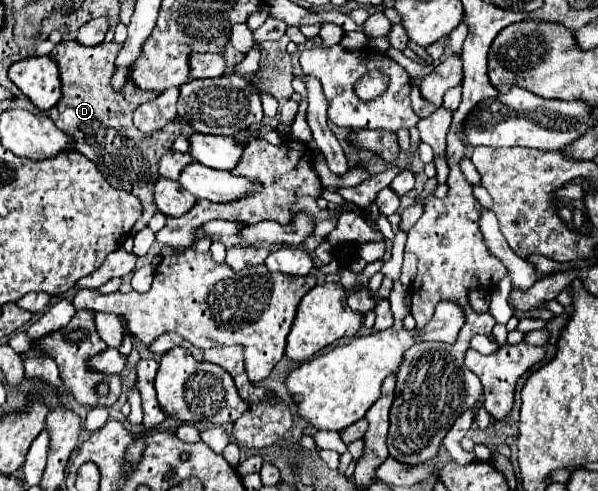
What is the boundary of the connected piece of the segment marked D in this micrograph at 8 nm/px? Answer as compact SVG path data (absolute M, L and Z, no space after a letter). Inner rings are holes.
M65 39L59 45L55 45L51 59L57 63L59 73L61 73L61 101L57 103L59 117L55 125L63 131L69 133L75 139L75 149L89 157L97 169L109 177L107 181L125 191L133 191L135 197L139 197L143 205L143 213L137 219L137 223L131 229L131 235L145 229L149 219L155 215L157 207L153 201L153 185L159 179L157 177L157 161L161 155L165 155L171 149L173 139L181 135L181 123L171 121L167 127L155 133L141 133L133 125L133 111L151 99L157 97L157 93L145 93L129 81L125 85L125 93L117 97L109 89L109 77L113 75L113 61L119 53L121 45L111 41L111 43L101 43L95 47L85 47L79 45L75 39ZM109 115L121 115L121 121L117 121L117 135L121 135L121 141L113 143L109 141Z

